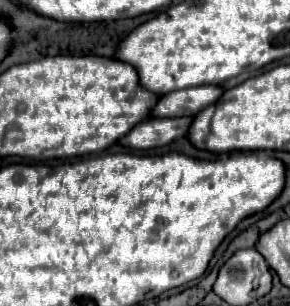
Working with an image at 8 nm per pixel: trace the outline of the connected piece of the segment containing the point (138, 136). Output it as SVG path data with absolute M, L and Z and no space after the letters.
M181 116L181 118L151 118L149 122L143 122L137 126L129 136L121 140L121 144L135 148L135 150L149 150L165 146L177 138L183 138L189 134L193 116Z

